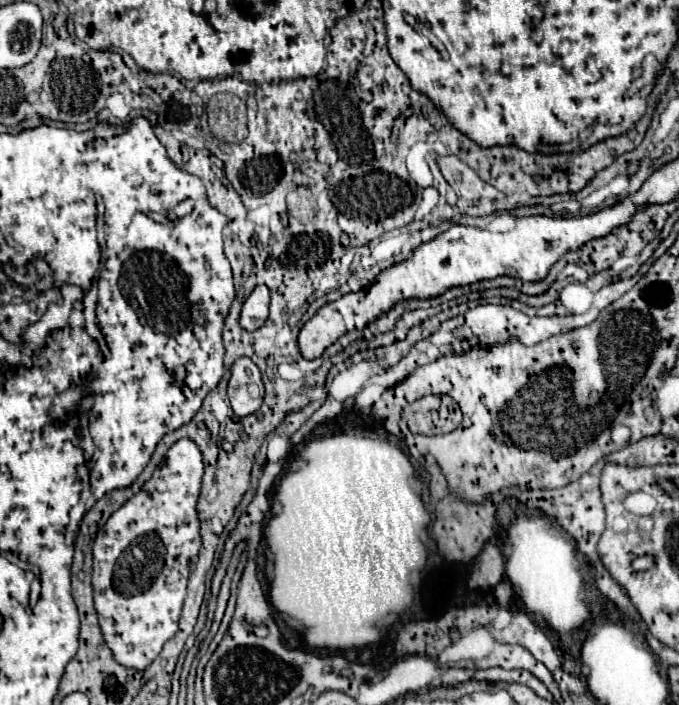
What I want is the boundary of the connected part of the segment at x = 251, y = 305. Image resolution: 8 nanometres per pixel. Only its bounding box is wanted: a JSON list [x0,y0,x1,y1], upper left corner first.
[240,285,270,331]

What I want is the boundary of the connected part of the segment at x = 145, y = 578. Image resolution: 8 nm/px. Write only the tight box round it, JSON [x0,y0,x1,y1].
[94,439,204,671]

